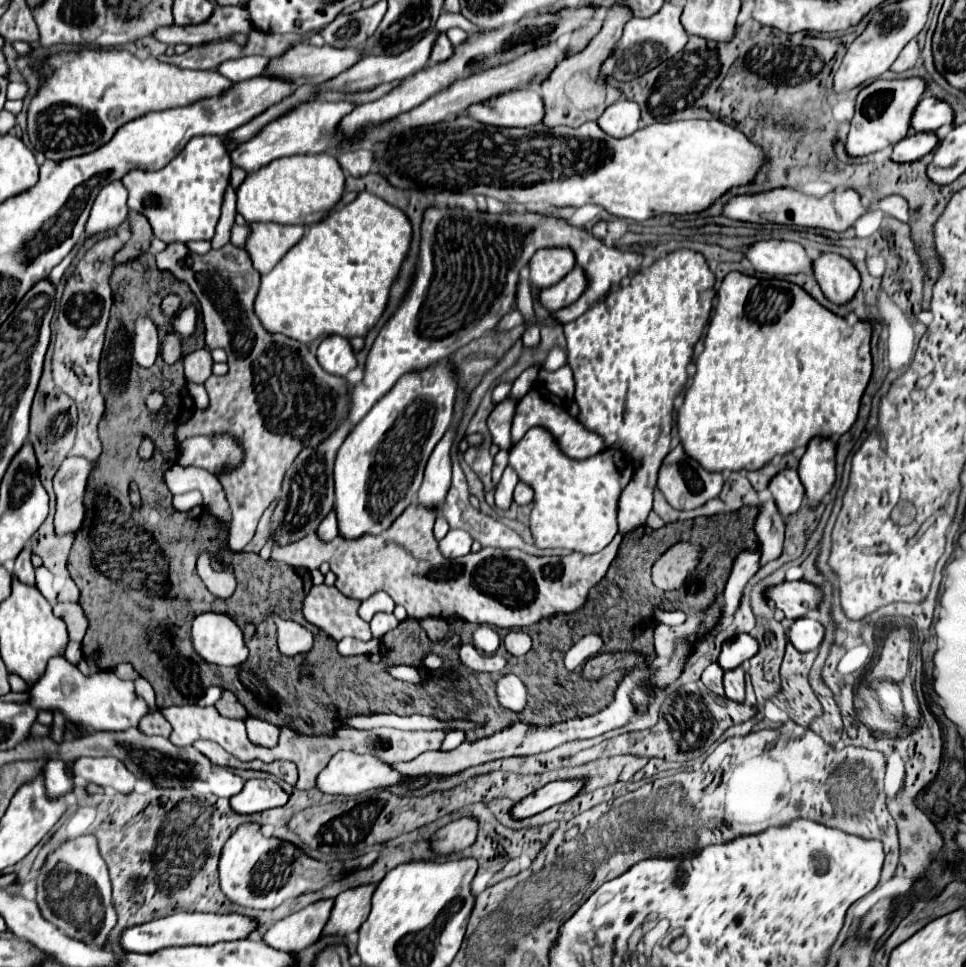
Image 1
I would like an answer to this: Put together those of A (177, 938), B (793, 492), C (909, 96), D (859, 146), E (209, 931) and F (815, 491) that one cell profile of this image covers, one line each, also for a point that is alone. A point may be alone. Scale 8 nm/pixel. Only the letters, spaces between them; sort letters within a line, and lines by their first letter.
A E
B
C D
F

